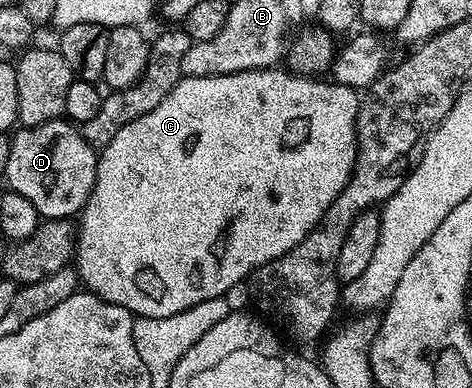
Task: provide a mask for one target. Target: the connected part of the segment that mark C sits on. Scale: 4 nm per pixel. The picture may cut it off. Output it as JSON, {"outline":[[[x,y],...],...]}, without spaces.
{"outline":[[[281,69],[248,70],[210,78],[182,77],[175,88],[163,96],[163,104],[151,108],[147,116],[131,120],[131,124],[123,124],[123,128],[115,132],[111,144],[100,147],[93,191],[85,201],[85,209],[79,214],[75,255],[77,277],[88,293],[98,294],[111,304],[119,304],[139,318],[175,316],[175,312],[195,308],[195,304],[203,304],[203,300],[224,298],[233,284],[246,281],[257,267],[291,252],[291,248],[295,248],[295,244],[299,244],[319,224],[335,196],[343,192],[347,180],[353,174],[353,165],[357,159],[359,94],[352,86],[337,90],[338,82],[317,82],[321,80],[296,72],[288,74]]]}

